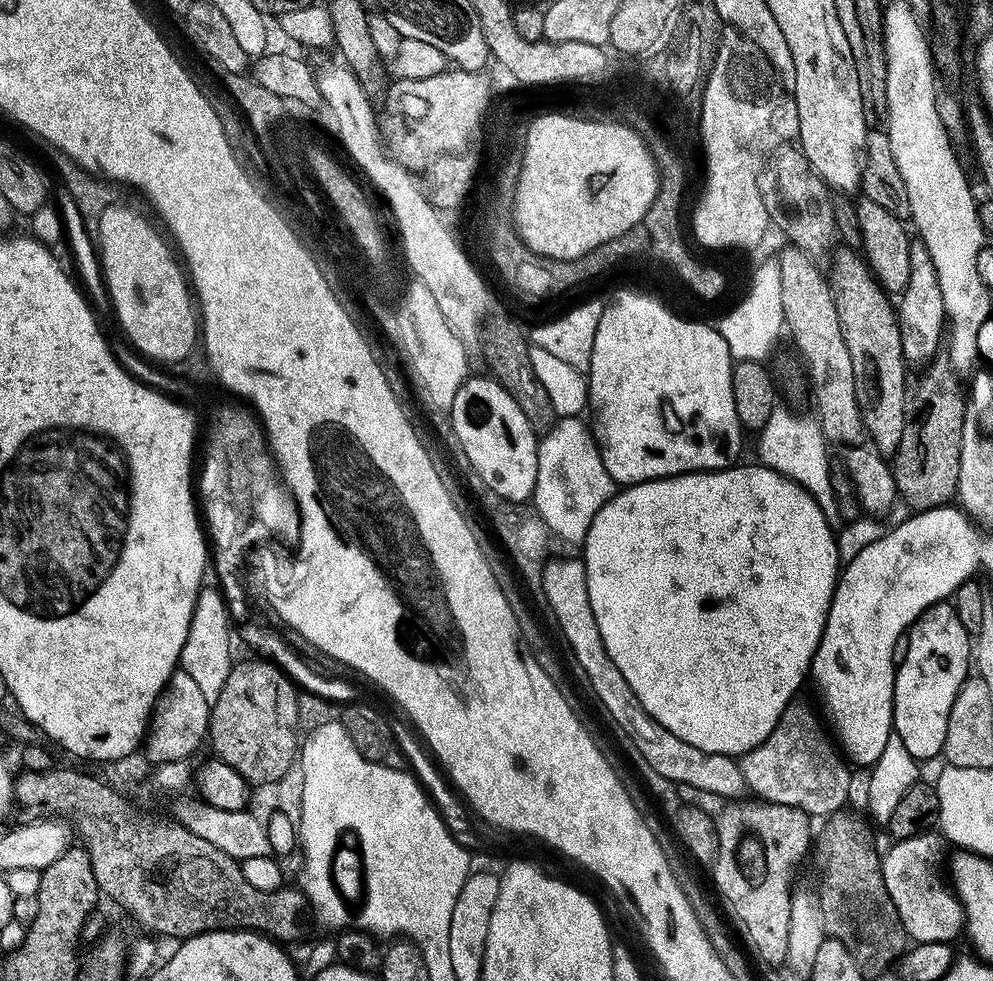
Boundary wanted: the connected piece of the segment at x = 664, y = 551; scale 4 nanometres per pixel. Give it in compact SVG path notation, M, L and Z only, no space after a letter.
M759 462L743 464L729 466L714 472L685 472L682 476L666 476L662 480L646 480L642 484L625 487L623 490L617 491L611 500L606 501L602 506L602 510L598 510L598 514L594 518L594 522L590 522L590 530L582 542L582 549L584 548L582 559L586 570L586 586L590 594L590 610L594 610L594 618L598 622L598 630L602 634L602 642L606 642L606 654L610 654L610 658L614 658L614 666L618 666L618 670L622 670L622 674L626 678L626 682L630 682L630 690L634 690L638 702L642 702L644 709L663 728L670 730L670 734L678 734L678 738L682 738L682 742L690 742L690 746L698 746L698 750L717 752L723 756L733 758L744 755L750 749L753 749L754 746L760 745L773 732L774 726L780 720L780 715L783 714L786 706L791 704L794 697L799 693L796 691L799 690L800 683L806 680L809 675L812 659L820 645L828 611L832 605L832 595L836 593L836 582L842 571L840 551L836 545L837 533L834 531L833 525L826 522L818 502L814 502L811 494L801 484L796 484L789 476L783 476L782 473L776 472L773 468L765 468Z

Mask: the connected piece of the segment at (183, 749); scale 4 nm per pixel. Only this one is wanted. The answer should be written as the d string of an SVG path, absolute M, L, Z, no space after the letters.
M173 675L152 708L152 719L148 721L148 730L142 741L142 752L148 755L152 766L188 760L191 752L200 743L205 743L208 735L209 697L204 697L203 690L196 685L195 675L180 675Z

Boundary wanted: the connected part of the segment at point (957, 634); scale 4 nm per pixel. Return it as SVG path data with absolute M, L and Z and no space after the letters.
M947 602L926 609L908 632L910 650L896 669L892 726L900 741L916 762L939 757L946 742L946 726L956 695L970 675L970 634L960 616Z

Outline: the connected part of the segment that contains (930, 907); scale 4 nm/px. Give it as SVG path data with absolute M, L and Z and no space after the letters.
M928 830L908 839L895 841L893 847L881 857L883 881L887 893L898 910L903 928L909 939L915 943L943 944L951 943L965 927L964 908L953 889L942 878L944 868L943 839Z

